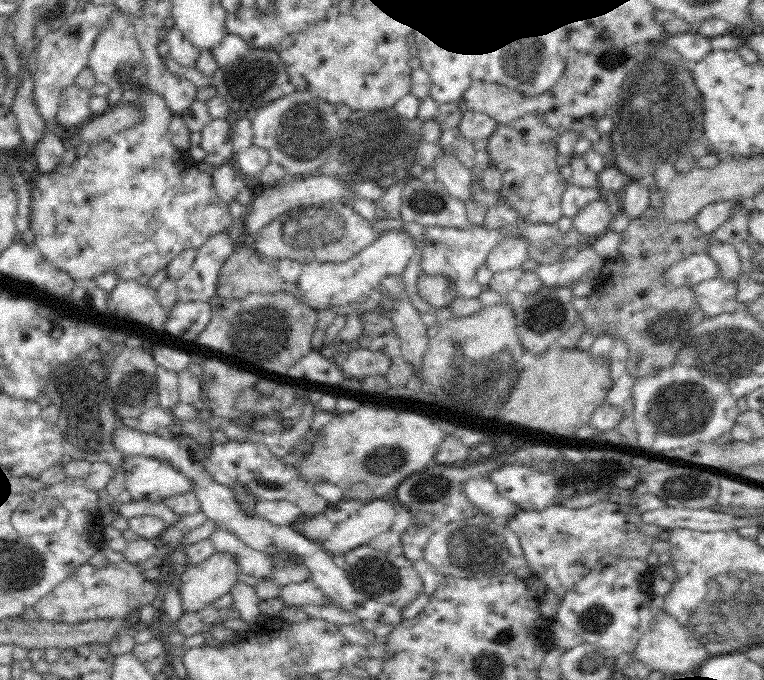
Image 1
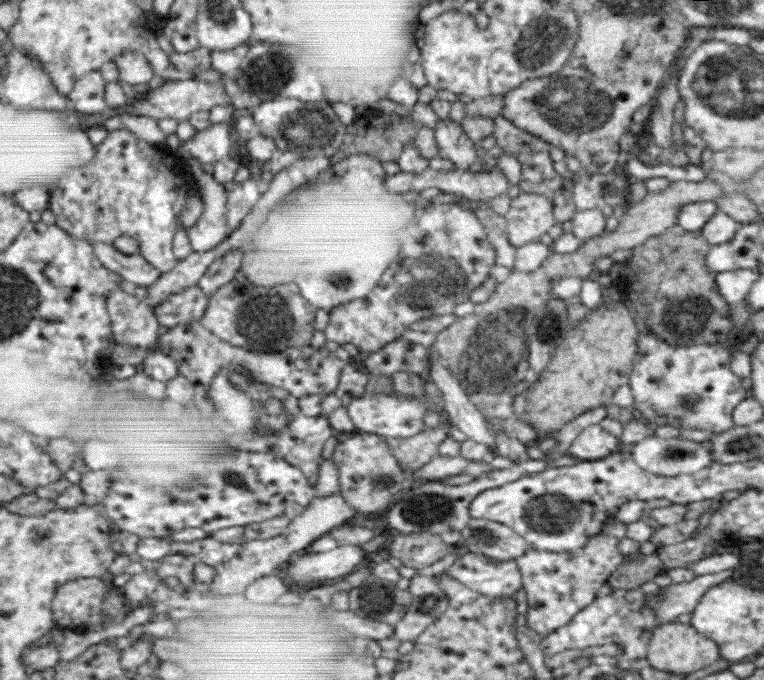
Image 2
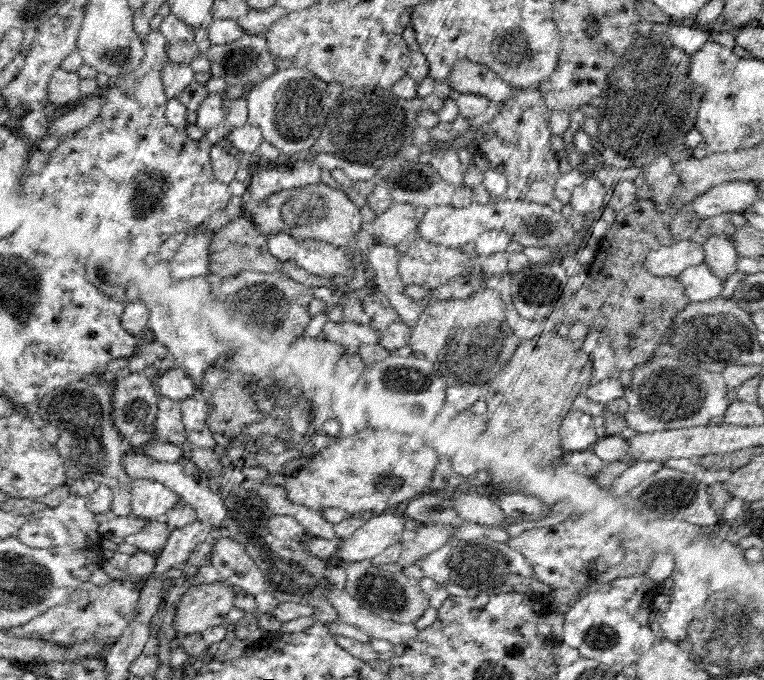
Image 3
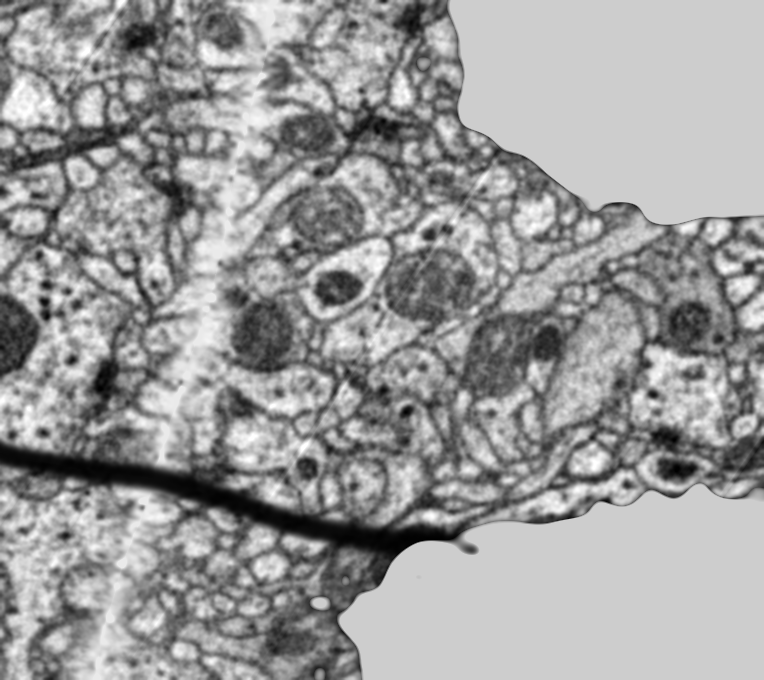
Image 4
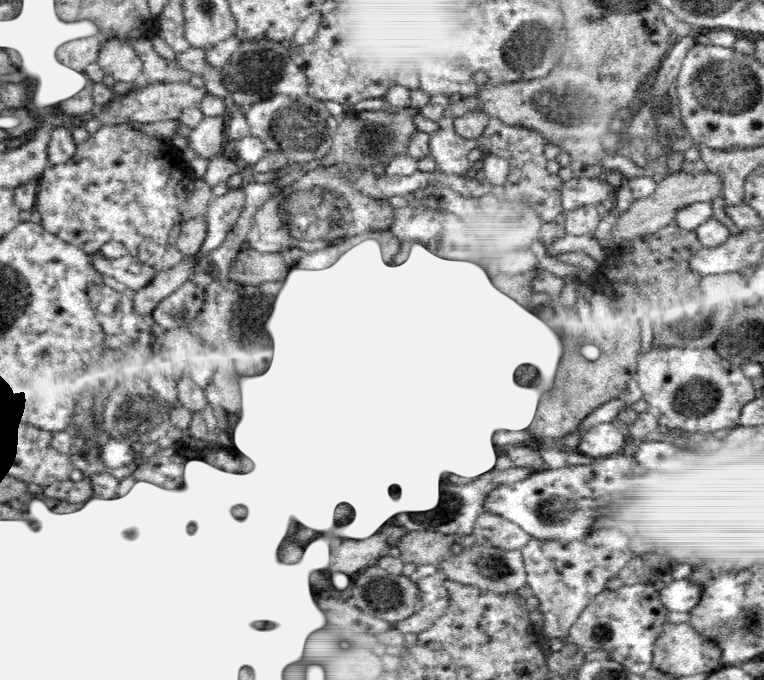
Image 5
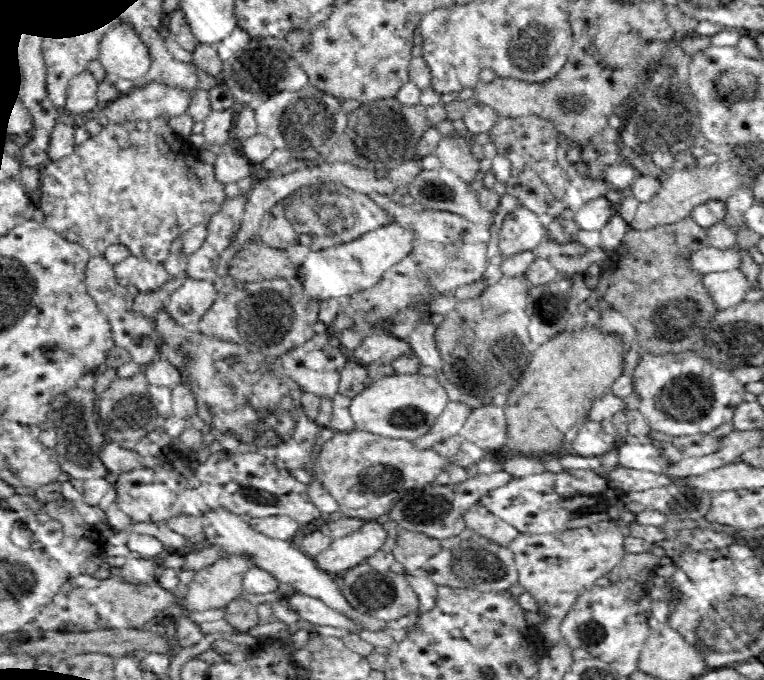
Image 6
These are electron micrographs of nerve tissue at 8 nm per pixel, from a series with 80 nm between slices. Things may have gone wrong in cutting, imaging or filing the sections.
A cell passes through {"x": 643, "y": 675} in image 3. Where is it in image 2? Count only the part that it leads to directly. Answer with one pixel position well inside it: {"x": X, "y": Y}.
{"x": 678, "y": 648}

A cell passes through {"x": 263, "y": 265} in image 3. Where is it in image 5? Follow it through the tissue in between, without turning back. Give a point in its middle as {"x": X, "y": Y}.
{"x": 252, "y": 268}

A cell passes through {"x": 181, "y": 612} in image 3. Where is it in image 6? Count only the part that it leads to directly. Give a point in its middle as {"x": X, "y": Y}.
{"x": 216, "y": 588}

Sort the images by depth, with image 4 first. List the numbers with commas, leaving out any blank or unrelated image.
4, 2, 5, 6, 1, 3

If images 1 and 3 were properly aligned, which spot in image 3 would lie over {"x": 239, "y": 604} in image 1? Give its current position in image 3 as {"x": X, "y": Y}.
{"x": 244, "y": 622}

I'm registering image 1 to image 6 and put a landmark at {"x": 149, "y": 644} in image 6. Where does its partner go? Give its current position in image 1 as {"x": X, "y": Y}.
{"x": 152, "y": 633}

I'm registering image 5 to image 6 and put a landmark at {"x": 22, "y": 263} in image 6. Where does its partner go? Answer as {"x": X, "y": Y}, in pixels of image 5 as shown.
{"x": 14, "y": 264}

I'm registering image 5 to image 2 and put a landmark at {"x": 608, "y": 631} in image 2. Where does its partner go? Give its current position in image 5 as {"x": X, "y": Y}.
{"x": 616, "y": 630}

